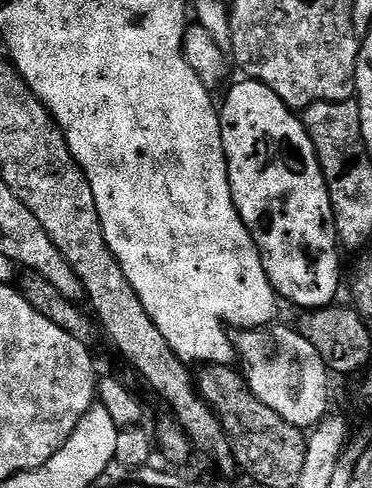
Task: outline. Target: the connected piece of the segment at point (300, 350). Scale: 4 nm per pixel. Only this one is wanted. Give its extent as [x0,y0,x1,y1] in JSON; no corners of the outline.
[233,329,331,428]

